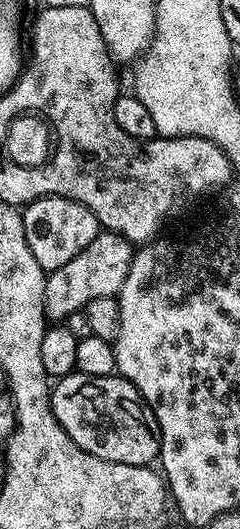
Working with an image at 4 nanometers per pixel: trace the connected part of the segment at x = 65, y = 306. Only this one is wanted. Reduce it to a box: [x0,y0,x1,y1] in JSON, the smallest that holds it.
[45,232,134,320]

